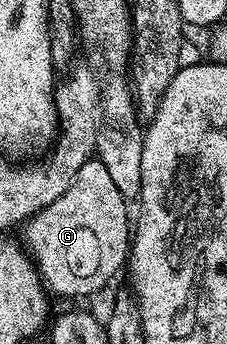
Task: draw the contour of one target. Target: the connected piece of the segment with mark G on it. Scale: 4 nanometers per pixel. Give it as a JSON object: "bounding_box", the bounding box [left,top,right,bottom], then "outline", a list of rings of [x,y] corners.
{"bounding_box":[25,160,132,298],"outline":[[[89,160],[81,165],[76,176],[72,177],[71,186],[62,196],[57,197],[38,214],[27,218],[25,249],[38,267],[38,275],[51,295],[59,294],[62,298],[86,298],[97,290],[102,290],[114,278],[118,269],[125,267],[132,241],[132,214],[126,211],[128,201],[116,188],[115,181],[108,176],[108,171],[99,160]]]}

